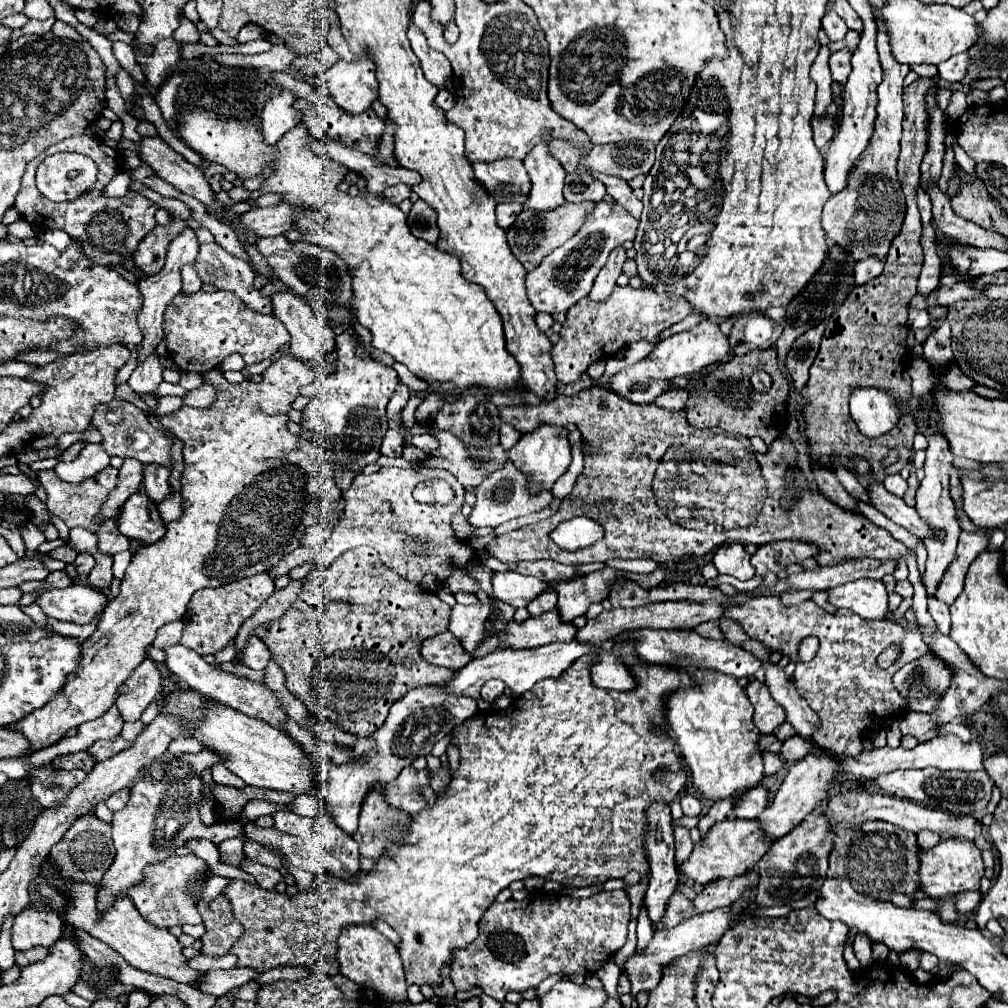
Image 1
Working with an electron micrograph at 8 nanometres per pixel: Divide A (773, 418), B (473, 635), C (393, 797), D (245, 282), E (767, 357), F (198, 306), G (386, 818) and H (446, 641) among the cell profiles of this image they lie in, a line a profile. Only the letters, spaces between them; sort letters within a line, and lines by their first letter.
A E
B
C
D
F
G
H

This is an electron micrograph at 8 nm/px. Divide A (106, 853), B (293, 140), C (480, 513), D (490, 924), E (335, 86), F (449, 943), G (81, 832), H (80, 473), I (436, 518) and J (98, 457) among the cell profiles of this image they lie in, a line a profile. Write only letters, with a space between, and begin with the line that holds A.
A G
B
C
D
E
F
H J
I

